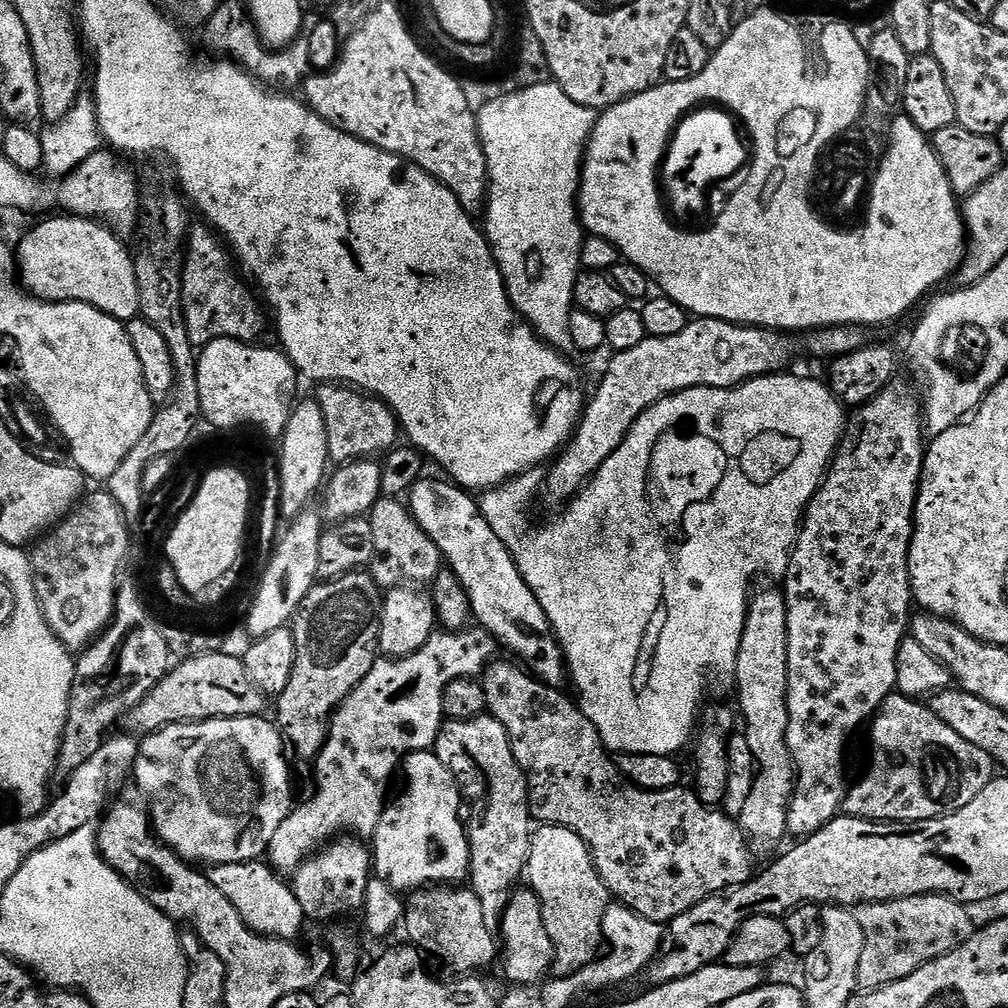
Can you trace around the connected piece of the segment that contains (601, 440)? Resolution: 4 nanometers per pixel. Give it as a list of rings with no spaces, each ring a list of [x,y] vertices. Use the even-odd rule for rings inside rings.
[[[693,319],[682,334],[670,338],[649,336],[631,350],[615,353],[577,423],[571,440],[555,457],[548,476],[543,477],[539,499],[548,508],[560,510],[575,498],[602,462],[622,446],[634,422],[663,396],[687,388],[737,388],[758,376],[780,374],[792,360],[796,344],[791,335],[771,328],[731,324],[725,320]]]

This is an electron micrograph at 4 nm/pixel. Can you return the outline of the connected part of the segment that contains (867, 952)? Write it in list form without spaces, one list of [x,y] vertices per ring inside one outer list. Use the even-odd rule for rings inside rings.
[[[907,896],[901,900],[881,900],[878,904],[862,904],[855,909],[858,926],[862,926],[862,958],[858,962],[857,985],[861,989],[884,988],[898,982],[924,964],[937,960],[967,942],[974,931],[974,923],[968,917],[969,909],[948,896]]]

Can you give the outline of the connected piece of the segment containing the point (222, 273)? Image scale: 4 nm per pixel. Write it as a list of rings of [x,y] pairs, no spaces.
[[[207,226],[199,227],[191,229],[186,241],[186,251],[182,256],[180,274],[184,321],[186,330],[190,334],[190,342],[203,346],[215,340],[255,341],[257,339],[255,336],[264,328],[265,309],[258,303],[255,295],[252,297],[240,285],[233,261],[224,260],[226,248],[220,237]]]

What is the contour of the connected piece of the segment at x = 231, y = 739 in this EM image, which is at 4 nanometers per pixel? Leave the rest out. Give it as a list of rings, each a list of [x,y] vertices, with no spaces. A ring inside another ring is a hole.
[[[263,715],[239,716],[238,718],[226,718],[225,720],[200,720],[196,724],[171,724],[163,728],[161,732],[156,732],[153,736],[143,737],[142,763],[139,765],[138,772],[144,775],[142,788],[147,799],[152,802],[157,800],[157,804],[153,803],[150,808],[152,827],[161,841],[174,849],[182,859],[195,862],[197,865],[204,864],[200,866],[247,864],[259,861],[267,853],[270,838],[274,838],[278,826],[282,826],[282,822],[292,811],[294,807],[292,776],[288,773],[289,757],[286,755],[284,737],[280,735],[279,727],[271,719],[268,719],[269,721],[264,719]]]

